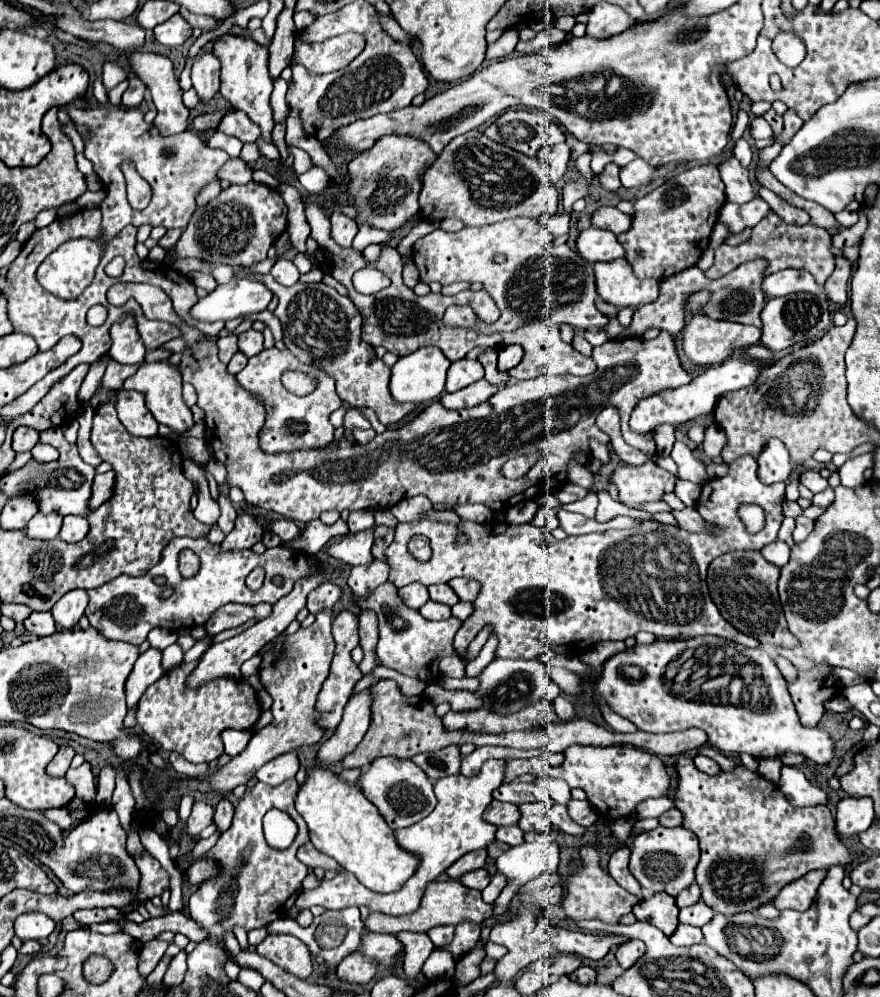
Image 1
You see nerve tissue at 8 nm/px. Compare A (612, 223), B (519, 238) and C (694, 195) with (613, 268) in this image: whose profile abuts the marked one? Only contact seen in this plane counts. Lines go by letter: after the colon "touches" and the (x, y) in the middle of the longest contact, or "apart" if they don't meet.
A: apart
B: touches (595, 280)
C: touches (635, 274)

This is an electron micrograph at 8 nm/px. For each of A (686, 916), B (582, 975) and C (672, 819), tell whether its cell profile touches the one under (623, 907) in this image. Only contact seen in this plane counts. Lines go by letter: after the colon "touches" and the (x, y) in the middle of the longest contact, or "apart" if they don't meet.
A: apart
B: apart
C: apart

